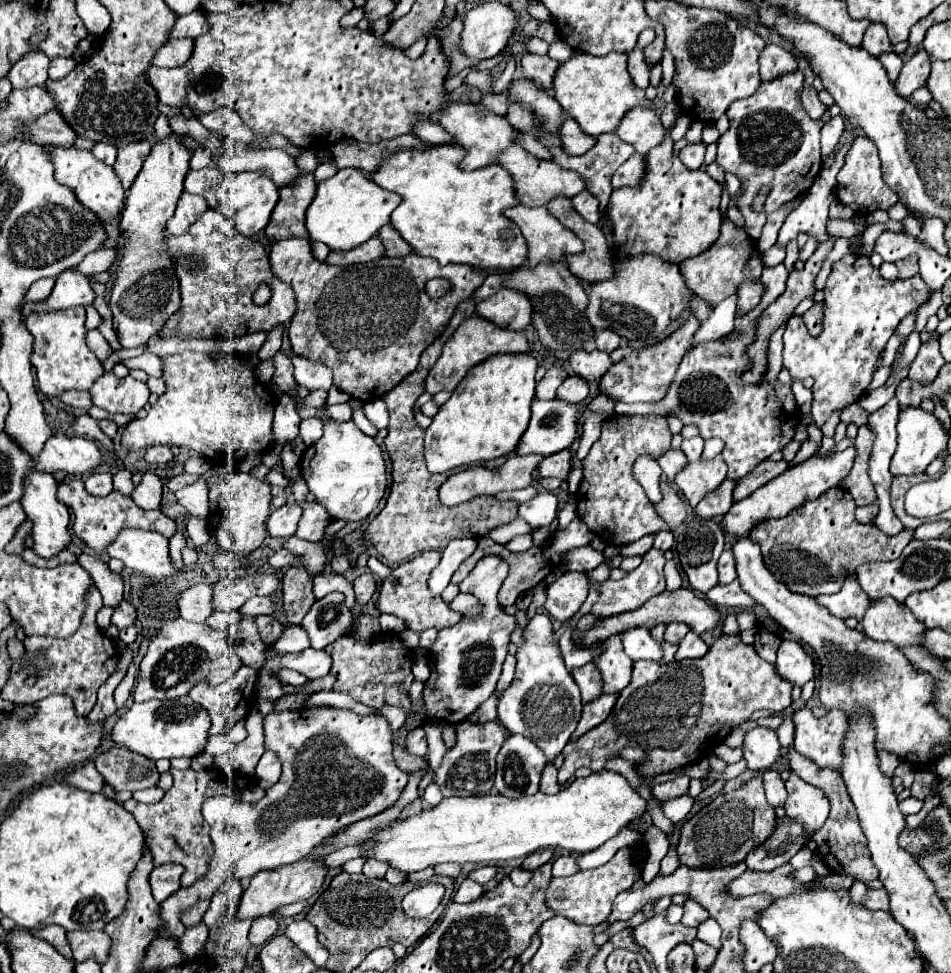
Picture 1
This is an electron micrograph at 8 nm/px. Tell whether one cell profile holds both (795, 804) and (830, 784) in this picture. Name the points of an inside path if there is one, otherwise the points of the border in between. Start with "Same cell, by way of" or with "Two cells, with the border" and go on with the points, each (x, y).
Two cells, with the border (795, 773), (804, 781), (808, 781), (808, 783), (822, 789), (825, 796), (828, 796), (831, 807), (827, 818)

